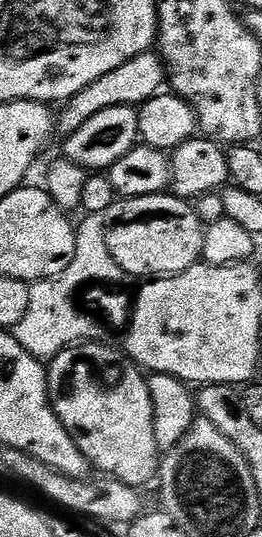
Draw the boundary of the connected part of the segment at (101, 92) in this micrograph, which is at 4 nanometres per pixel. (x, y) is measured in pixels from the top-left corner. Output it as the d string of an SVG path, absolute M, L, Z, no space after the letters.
M151 51L136 55L132 59L128 59L128 63L116 67L116 71L108 71L108 75L100 75L100 79L96 79L96 83L88 83L88 87L84 87L84 91L80 91L65 102L63 109L66 110L60 113L56 121L57 132L62 135L75 133L81 125L88 123L88 119L92 119L92 115L113 105L141 107L151 97L158 96L166 80L166 67L157 52Z

